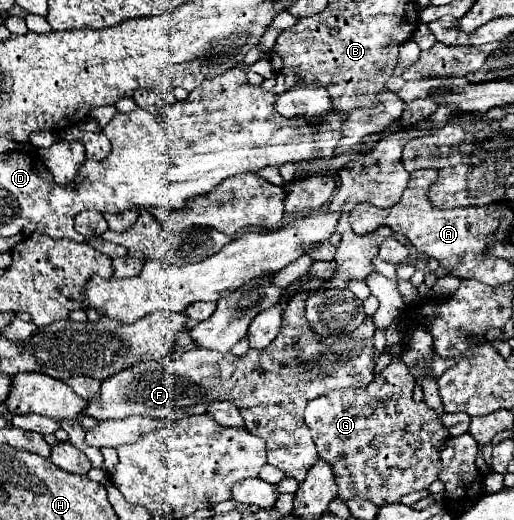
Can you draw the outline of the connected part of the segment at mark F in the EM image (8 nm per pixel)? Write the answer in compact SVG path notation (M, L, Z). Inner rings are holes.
M309 290L289 300L283 310L281 332L265 350L249 350L241 358L229 352L221 358L221 354L215 356L213 352L195 348L183 354L171 354L159 362L139 362L103 380L97 400L89 398L83 412L97 420L127 418L133 414L183 418L187 414L205 412L213 400L235 402L247 430L267 442L267 462L285 472L285 476L303 482L307 470L319 458L309 428L305 428L303 422L305 406L331 390L367 388L367 384L373 382L375 368L375 328L371 318L365 318L361 326L343 338L319 338L311 332L309 324L303 322L305 312L299 314L299 298L307 298L307 294Z

